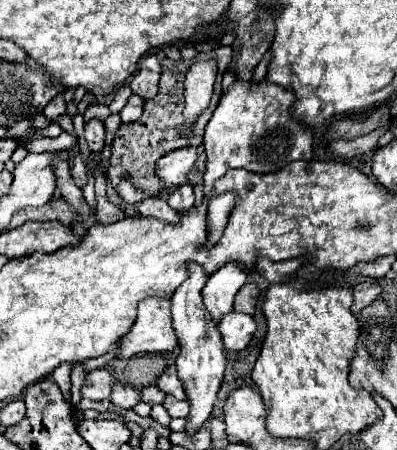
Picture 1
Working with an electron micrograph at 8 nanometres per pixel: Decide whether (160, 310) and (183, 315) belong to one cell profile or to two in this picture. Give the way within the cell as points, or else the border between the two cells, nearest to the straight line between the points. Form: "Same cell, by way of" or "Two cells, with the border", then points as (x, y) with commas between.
Two cells, with the border (171, 299), (171, 315), (173, 318), (173, 327), (178, 339), (179, 346)

